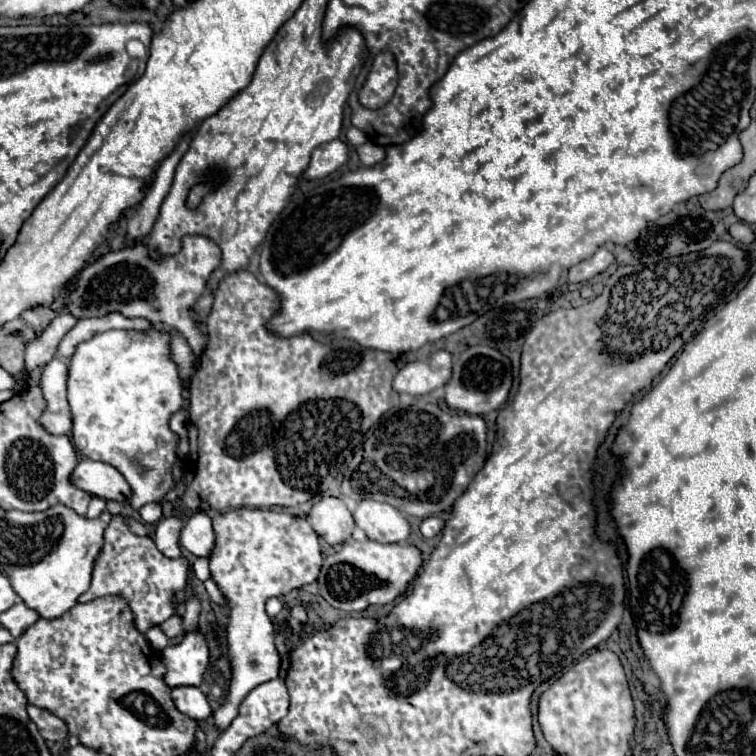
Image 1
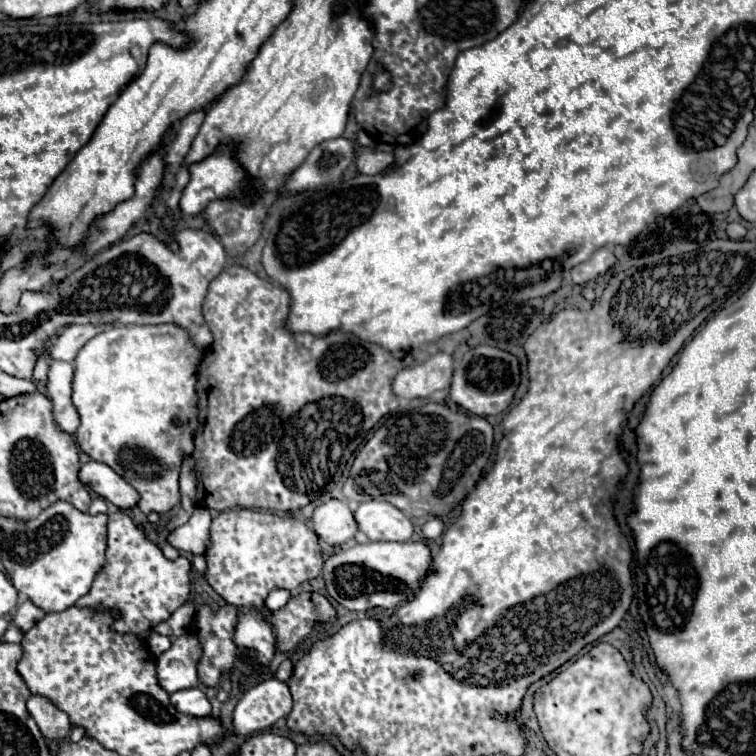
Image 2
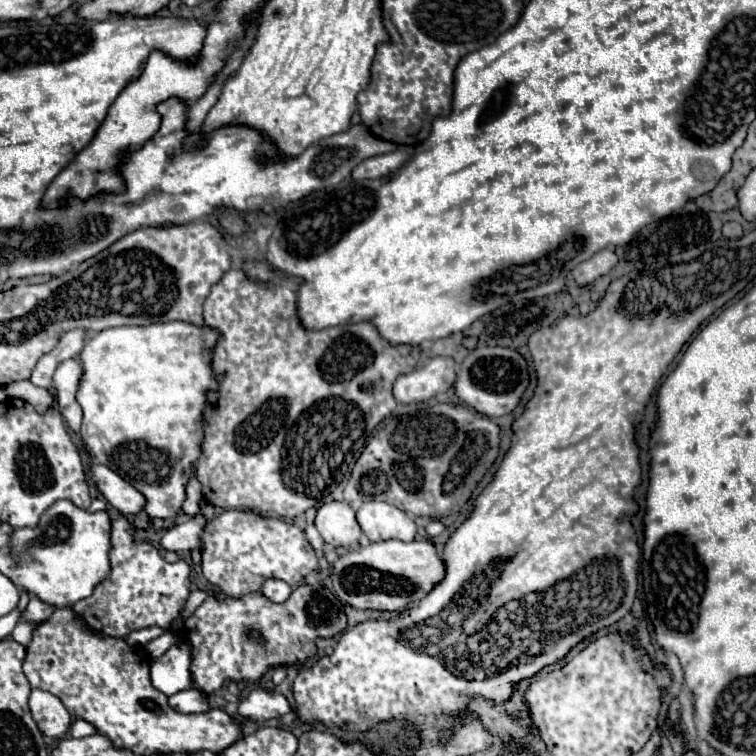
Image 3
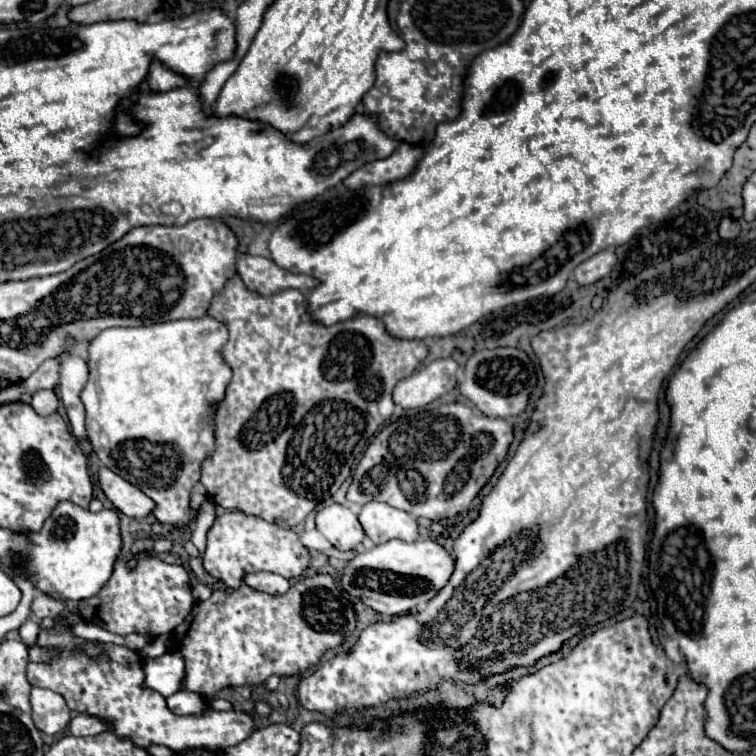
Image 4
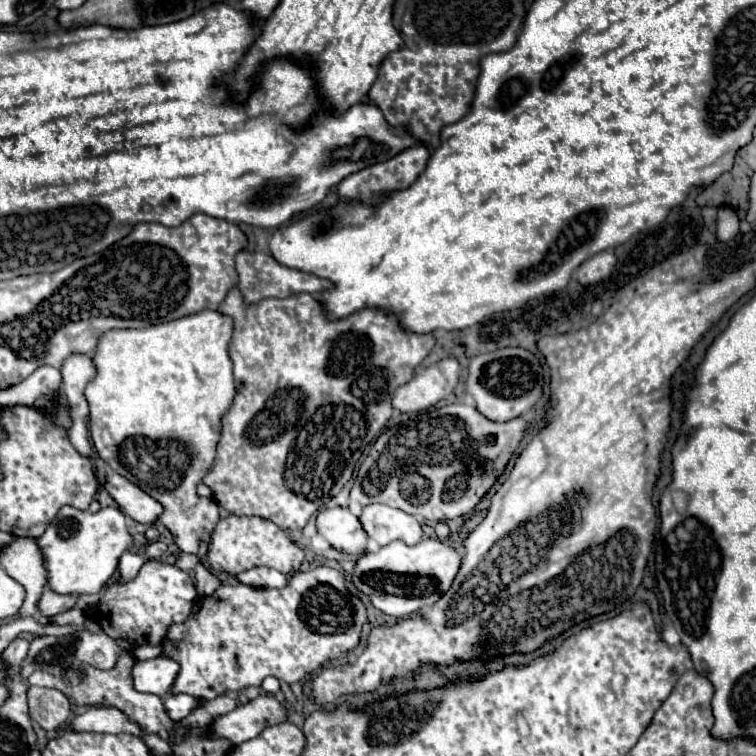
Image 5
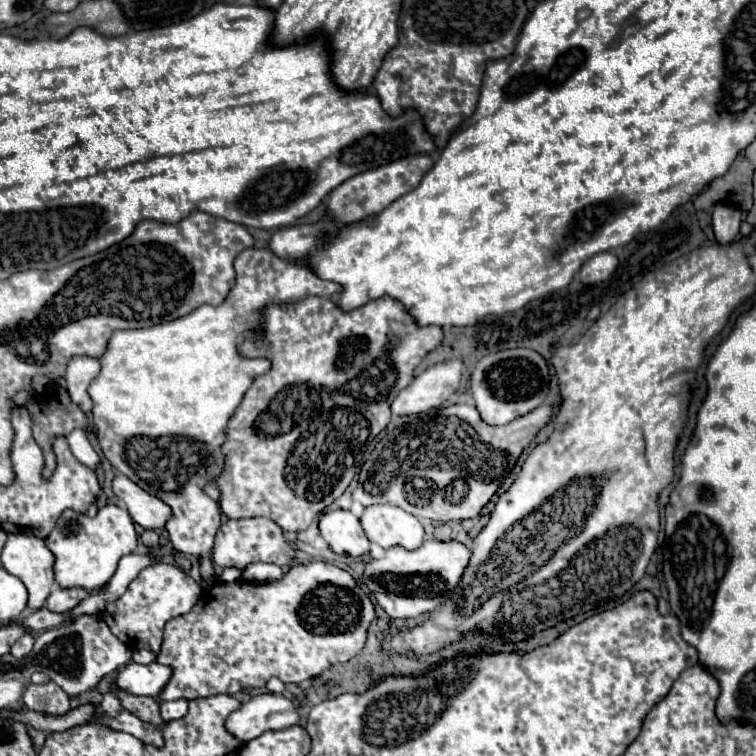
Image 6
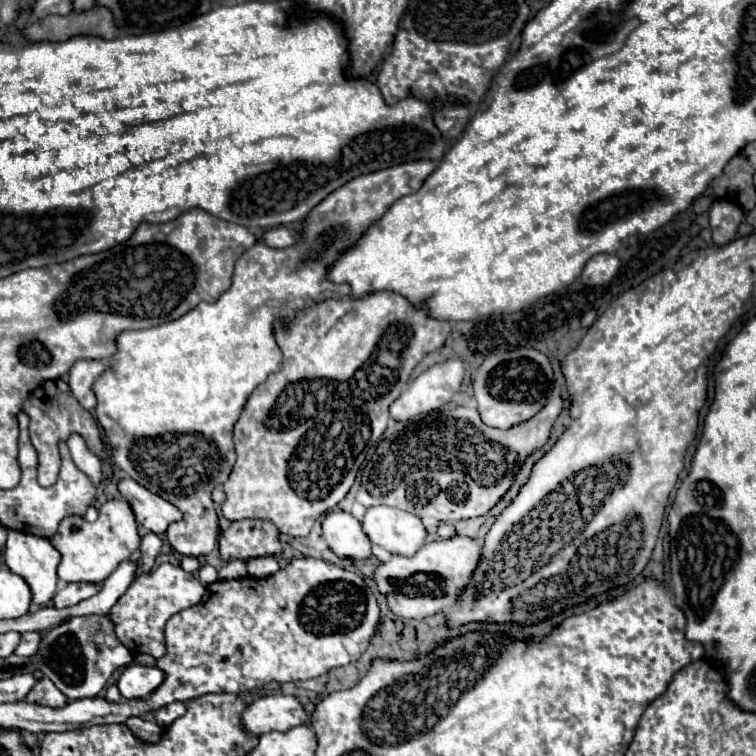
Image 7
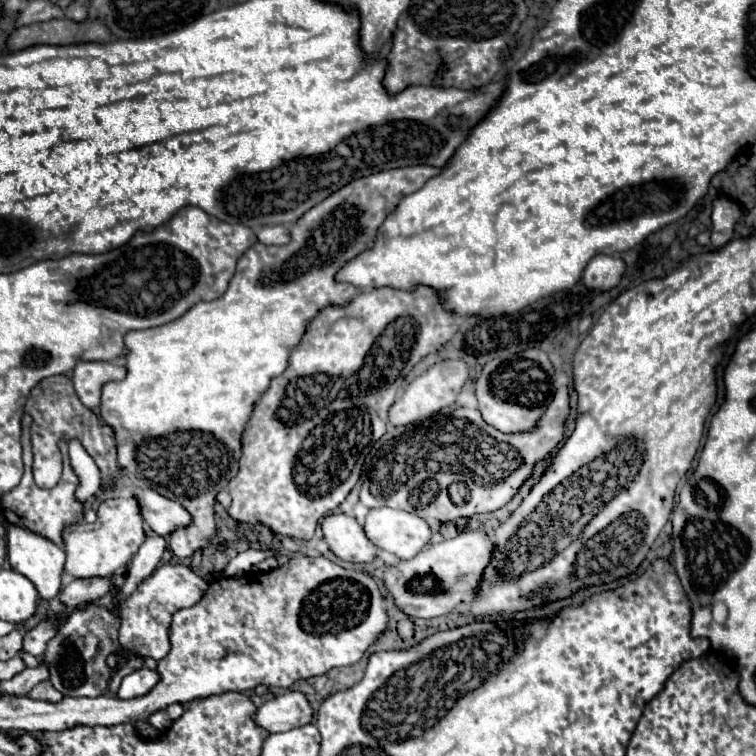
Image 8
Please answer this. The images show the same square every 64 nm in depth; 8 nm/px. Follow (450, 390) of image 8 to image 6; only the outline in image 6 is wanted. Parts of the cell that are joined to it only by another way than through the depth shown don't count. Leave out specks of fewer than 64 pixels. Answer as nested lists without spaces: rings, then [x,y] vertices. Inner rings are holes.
[[[446,360],[426,368],[418,374],[392,402],[392,412],[398,416],[412,416],[438,408],[446,402],[460,386],[462,362]]]

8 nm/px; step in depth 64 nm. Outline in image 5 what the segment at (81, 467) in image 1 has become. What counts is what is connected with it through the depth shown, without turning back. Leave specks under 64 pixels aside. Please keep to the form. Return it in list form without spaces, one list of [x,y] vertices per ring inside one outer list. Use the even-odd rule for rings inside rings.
[[[116,472],[106,474],[104,488],[122,508],[122,512],[140,524],[154,524],[162,514],[160,502],[156,502],[152,496],[148,496],[146,492],[142,492],[138,486],[134,486]]]

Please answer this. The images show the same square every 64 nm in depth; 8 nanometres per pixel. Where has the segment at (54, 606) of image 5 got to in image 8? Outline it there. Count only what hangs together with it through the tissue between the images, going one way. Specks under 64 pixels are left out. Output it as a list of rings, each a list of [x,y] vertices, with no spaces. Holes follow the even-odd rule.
[[[114,574],[108,578],[82,578],[82,580],[72,580],[70,584],[66,584],[60,592],[60,602],[68,608],[76,608],[82,602],[90,602],[94,598],[104,596],[112,584],[122,586],[124,584],[124,576]]]

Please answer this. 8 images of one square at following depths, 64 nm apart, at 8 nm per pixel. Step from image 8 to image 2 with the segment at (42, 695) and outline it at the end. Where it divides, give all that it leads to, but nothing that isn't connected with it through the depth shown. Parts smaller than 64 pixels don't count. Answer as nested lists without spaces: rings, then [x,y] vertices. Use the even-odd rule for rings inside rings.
[[[30,696],[28,712],[36,720],[36,724],[38,724],[40,732],[44,734],[44,738],[50,738],[50,740],[64,740],[64,738],[68,738],[68,734],[72,730],[70,720],[48,698],[44,698],[44,696]]]

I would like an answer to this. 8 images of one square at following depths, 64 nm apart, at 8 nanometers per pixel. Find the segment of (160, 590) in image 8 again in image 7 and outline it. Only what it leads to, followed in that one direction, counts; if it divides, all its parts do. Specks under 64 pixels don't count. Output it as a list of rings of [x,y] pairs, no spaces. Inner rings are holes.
[[[160,564],[154,570],[140,574],[126,594],[110,608],[110,620],[114,622],[116,636],[130,652],[144,652],[154,658],[160,658],[166,652],[164,646],[164,624],[166,620],[186,608],[192,608],[202,600],[206,588],[200,584],[198,578],[184,572],[180,566]]]

